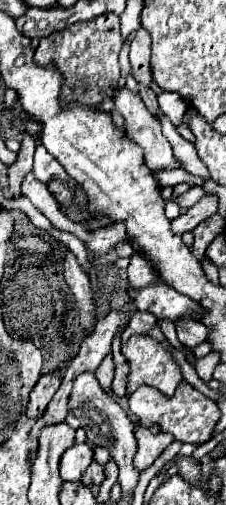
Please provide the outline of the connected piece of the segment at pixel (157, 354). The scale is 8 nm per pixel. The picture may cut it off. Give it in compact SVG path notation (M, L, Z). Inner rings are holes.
M133 336L121 346L121 350L131 364L127 376L127 394L143 384L149 384L171 396L177 384L183 380L171 354L151 336Z

